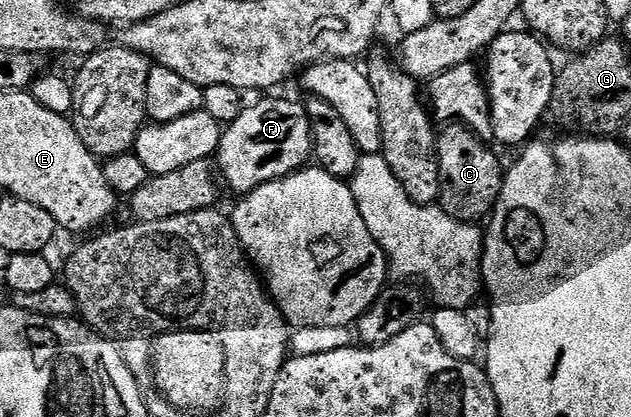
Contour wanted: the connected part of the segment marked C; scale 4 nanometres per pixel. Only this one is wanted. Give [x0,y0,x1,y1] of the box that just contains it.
[437,124,505,222]

